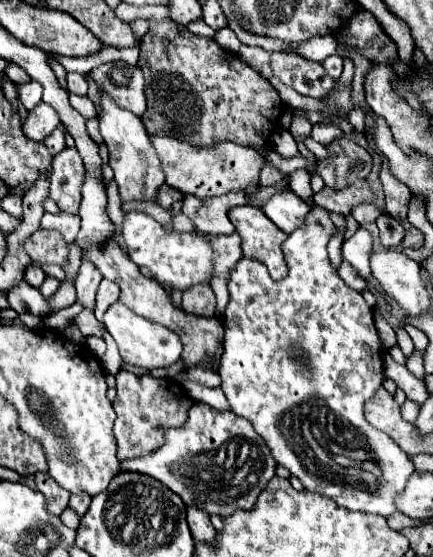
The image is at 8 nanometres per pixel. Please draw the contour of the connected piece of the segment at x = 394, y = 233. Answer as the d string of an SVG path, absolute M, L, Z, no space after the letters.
M381 215L377 217L377 227L379 227L379 237L383 247L397 247L403 239L403 227L399 221L395 221L391 215Z

